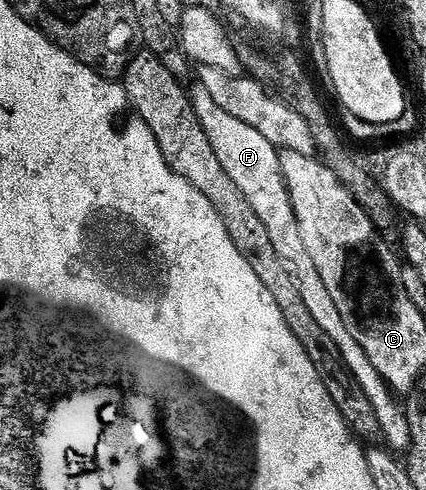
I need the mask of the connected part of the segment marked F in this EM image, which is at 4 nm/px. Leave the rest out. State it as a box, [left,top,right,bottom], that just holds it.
[191,82,327,300]

